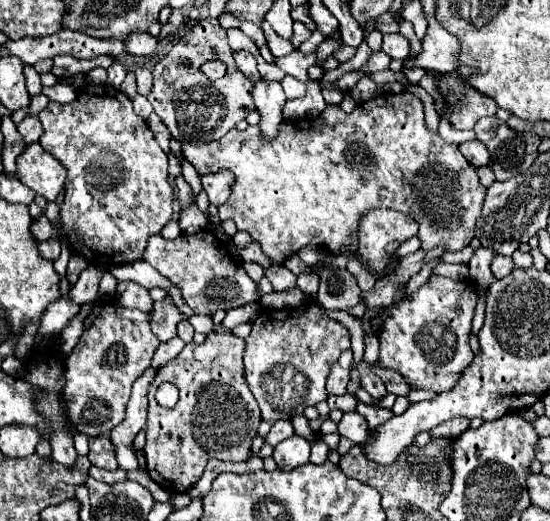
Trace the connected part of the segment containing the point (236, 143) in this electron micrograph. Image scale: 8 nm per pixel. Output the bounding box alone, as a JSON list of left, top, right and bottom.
[181,92,485,264]

